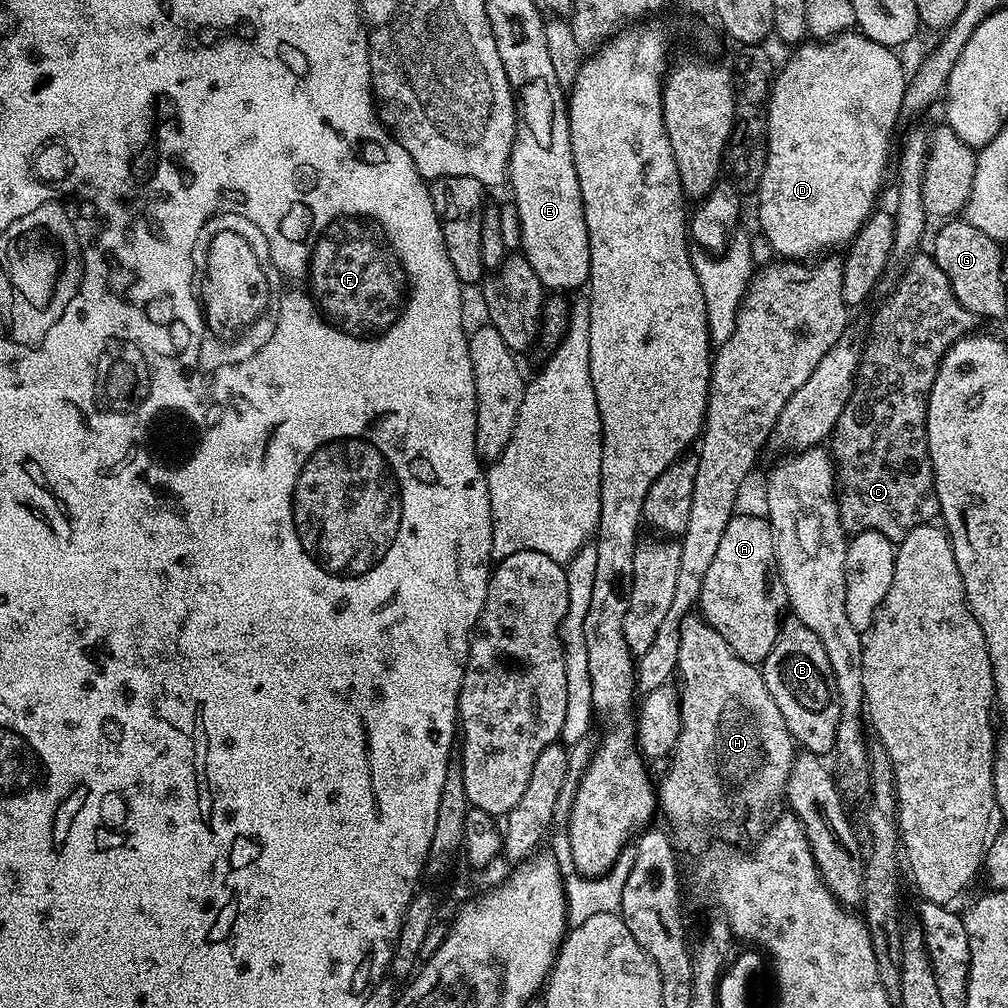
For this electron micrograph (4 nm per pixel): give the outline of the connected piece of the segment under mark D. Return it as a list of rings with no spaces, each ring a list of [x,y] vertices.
[[[859,30],[841,32],[839,36],[833,36],[831,40],[823,42],[804,42],[793,52],[796,53],[785,62],[784,69],[781,72],[779,69],[775,73],[772,91],[768,93],[766,105],[768,157],[766,158],[766,170],[762,174],[762,182],[754,199],[756,199],[756,220],[760,223],[760,232],[764,235],[765,242],[777,252],[777,257],[808,262],[851,244],[858,230],[867,222],[868,217],[877,207],[876,195],[880,192],[880,183],[884,180],[884,167],[888,164],[888,147],[892,144],[892,130],[896,126],[896,120],[901,119],[900,107],[906,83],[906,68],[904,72],[899,58],[896,57],[897,53],[893,49],[886,47],[885,44],[874,42]]]

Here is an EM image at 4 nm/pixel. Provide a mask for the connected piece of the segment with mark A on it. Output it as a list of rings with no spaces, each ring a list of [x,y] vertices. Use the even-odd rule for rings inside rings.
[[[733,515],[722,534],[722,542],[718,542],[718,554],[714,554],[714,562],[710,562],[710,571],[702,581],[698,612],[746,663],[759,665],[770,654],[780,632],[786,601],[776,565],[774,534],[763,515]]]

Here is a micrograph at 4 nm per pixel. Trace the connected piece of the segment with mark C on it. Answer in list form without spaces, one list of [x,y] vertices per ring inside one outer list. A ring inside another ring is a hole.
[[[931,254],[920,255],[913,255],[903,265],[903,268],[905,268],[904,273],[900,276],[900,281],[893,286],[892,293],[877,306],[876,313],[872,316],[872,325],[869,326],[868,332],[866,331],[864,354],[860,358],[860,370],[856,374],[856,388],[852,391],[852,396],[849,398],[847,406],[842,410],[842,414],[838,418],[838,422],[835,428],[833,428],[830,437],[830,445],[832,444],[830,455],[836,469],[836,483],[838,485],[840,521],[842,522],[845,533],[877,532],[878,534],[886,534],[886,538],[890,538],[893,542],[903,540],[906,534],[910,534],[910,530],[914,530],[923,524],[933,523],[937,519],[940,507],[938,506],[938,498],[936,497],[934,470],[930,462],[928,439],[926,438],[928,399],[930,398],[930,390],[934,386],[934,378],[940,369],[942,358],[948,353],[950,346],[954,346],[964,336],[969,335],[975,329],[972,327],[978,324],[977,317],[973,316],[970,310],[966,310],[966,306],[962,306],[962,302],[958,302],[958,298],[954,298],[954,292],[950,290],[950,282],[946,278],[946,274],[942,274],[942,270],[935,258]]]

